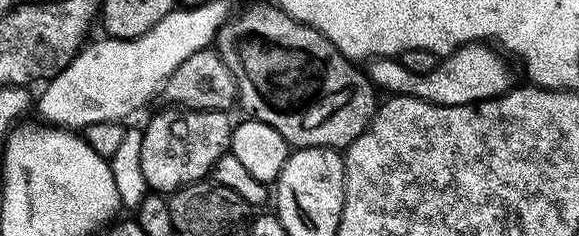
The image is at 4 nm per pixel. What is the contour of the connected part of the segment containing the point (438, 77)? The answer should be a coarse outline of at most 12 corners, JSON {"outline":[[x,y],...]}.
{"outline":[[484,42],[426,74],[396,58],[367,61],[381,93],[438,106],[492,100],[513,87]]}

